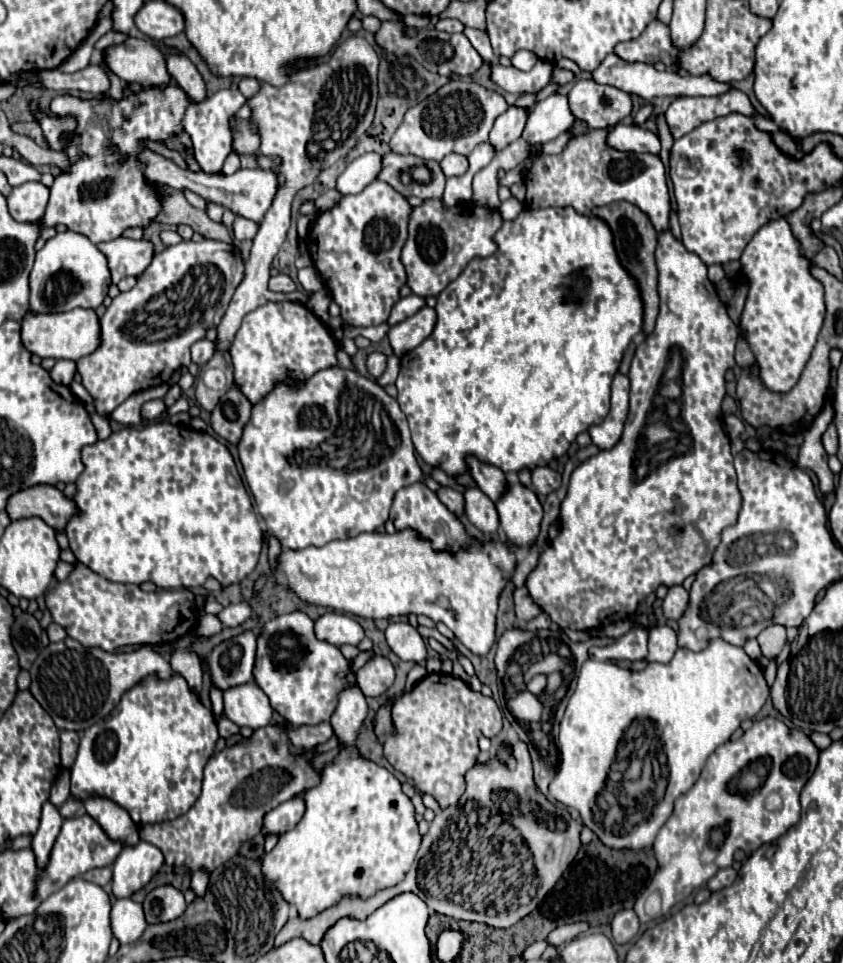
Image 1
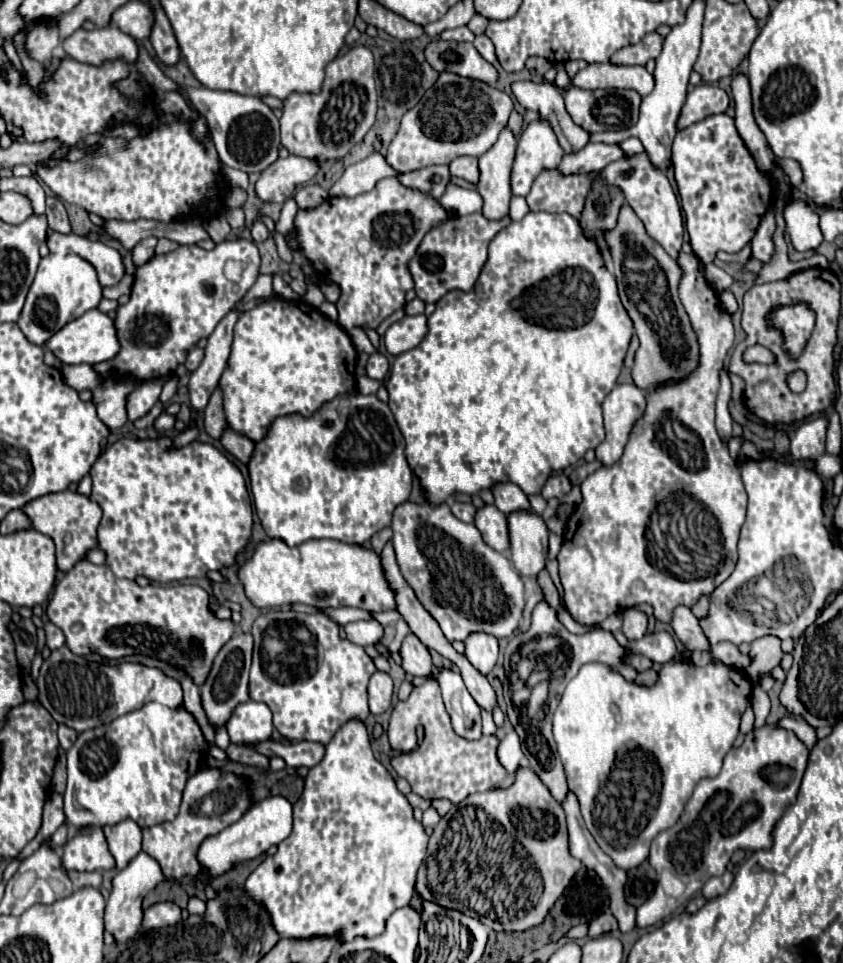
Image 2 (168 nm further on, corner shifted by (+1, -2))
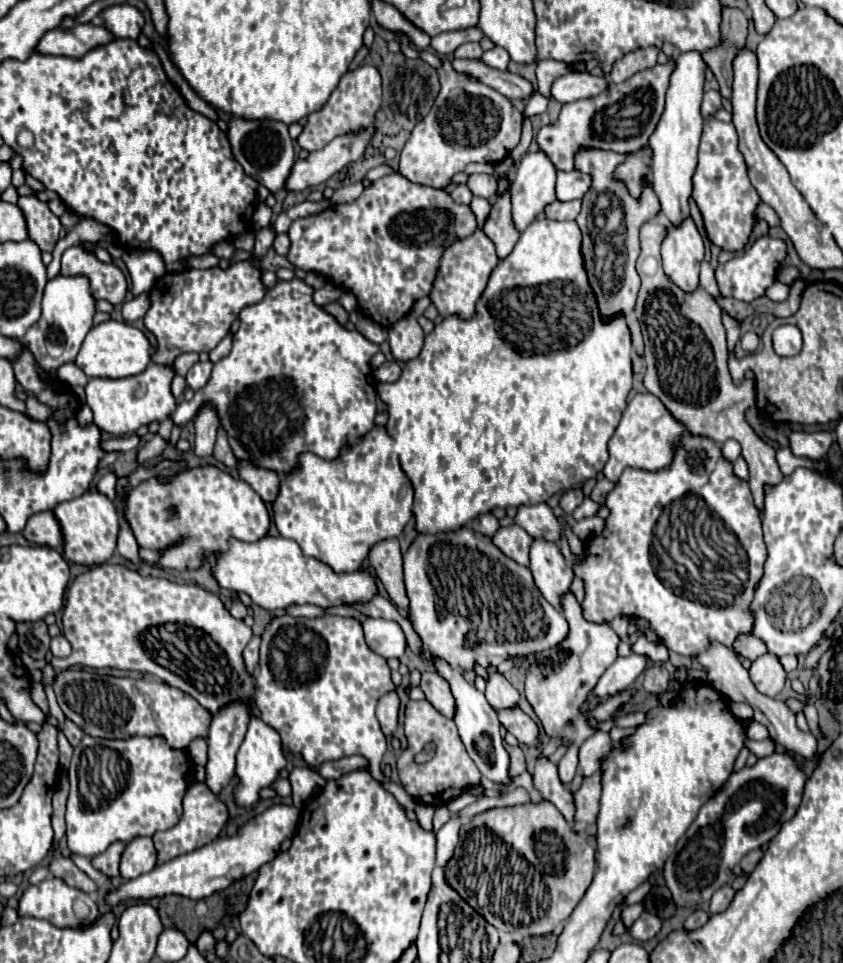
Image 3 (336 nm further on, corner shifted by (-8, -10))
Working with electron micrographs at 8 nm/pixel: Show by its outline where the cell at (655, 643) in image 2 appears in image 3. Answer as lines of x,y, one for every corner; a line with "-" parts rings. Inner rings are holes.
630,654
626,658
618,658
598,680
592,694
600,700
614,696
624,688
628,688
644,672
644,668
646,668
646,656

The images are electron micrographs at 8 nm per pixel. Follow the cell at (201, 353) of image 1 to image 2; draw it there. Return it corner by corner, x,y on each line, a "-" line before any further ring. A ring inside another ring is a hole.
195,346
195,348
189,352
187,360
185,360
185,366
187,366
187,370
189,370
189,372
197,370
197,368
199,368
199,364
201,364
201,360
203,360
203,350
201,350
199,346

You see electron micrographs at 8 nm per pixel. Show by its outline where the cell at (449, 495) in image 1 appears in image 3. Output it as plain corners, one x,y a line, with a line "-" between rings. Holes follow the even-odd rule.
482,514
482,516
478,516
476,520
470,522
470,528
474,528
476,532
492,538
496,534
496,530
500,528
500,522
498,522
498,518
494,514

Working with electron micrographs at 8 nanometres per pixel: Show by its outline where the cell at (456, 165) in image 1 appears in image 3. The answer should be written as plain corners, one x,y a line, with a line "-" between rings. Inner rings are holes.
472,174
468,180
468,188
472,190
474,196
488,200
496,194
496,178
488,174

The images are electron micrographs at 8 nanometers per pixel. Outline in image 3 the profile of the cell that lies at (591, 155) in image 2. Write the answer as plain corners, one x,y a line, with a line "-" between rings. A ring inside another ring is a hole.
578,170
572,172
558,172
556,176
556,200
568,202
568,200
578,200
586,194
590,188
590,176
582,174

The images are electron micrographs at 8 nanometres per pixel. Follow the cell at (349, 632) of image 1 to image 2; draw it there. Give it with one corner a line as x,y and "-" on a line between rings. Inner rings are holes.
377,620
371,622
351,622
343,626
347,640
359,646
367,646
367,644
377,644
383,636
383,626

